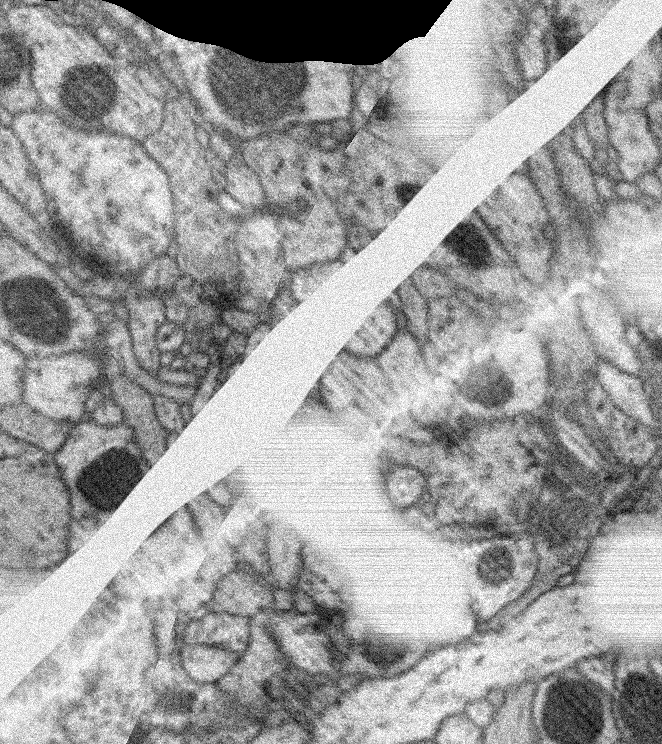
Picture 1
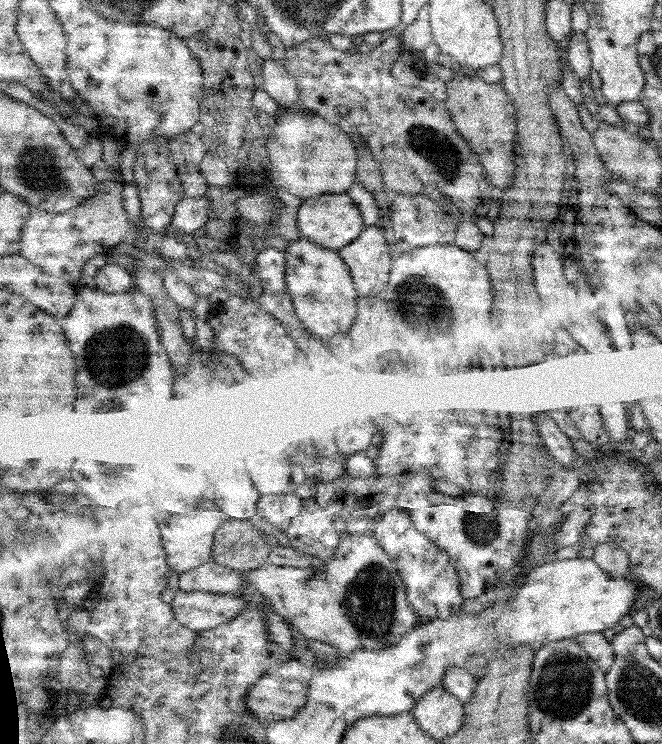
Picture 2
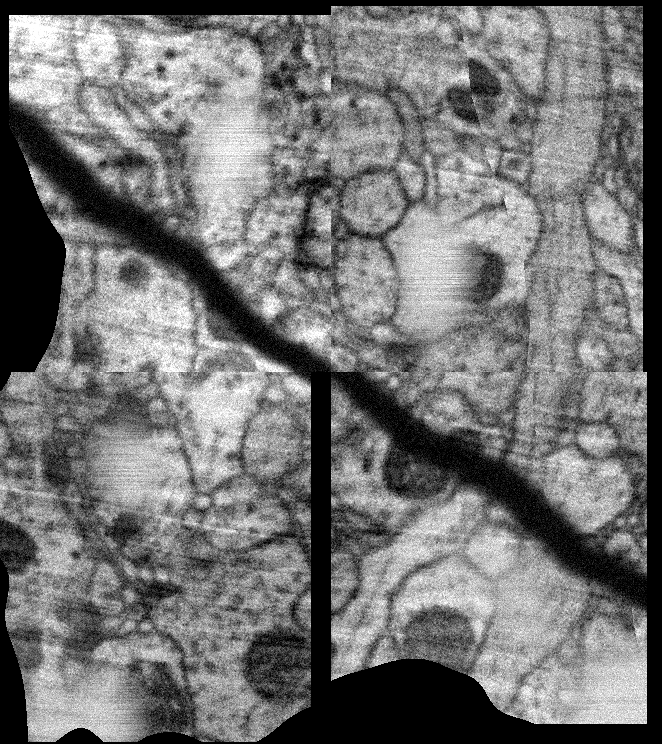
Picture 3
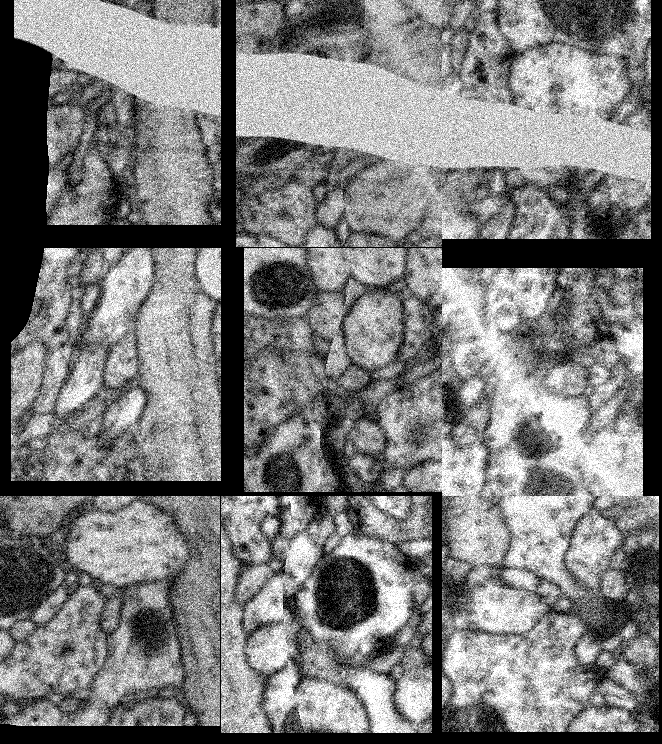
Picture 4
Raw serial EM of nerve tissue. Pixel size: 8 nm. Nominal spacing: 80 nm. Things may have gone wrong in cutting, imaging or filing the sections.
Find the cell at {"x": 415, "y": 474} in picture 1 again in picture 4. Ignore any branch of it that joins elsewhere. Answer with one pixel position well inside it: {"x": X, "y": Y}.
{"x": 367, "y": 439}

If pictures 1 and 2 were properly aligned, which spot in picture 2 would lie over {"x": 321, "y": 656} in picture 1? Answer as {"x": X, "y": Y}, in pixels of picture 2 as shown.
{"x": 313, "y": 615}

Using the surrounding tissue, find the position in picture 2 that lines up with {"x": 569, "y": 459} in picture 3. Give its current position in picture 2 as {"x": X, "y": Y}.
{"x": 583, "y": 565}

